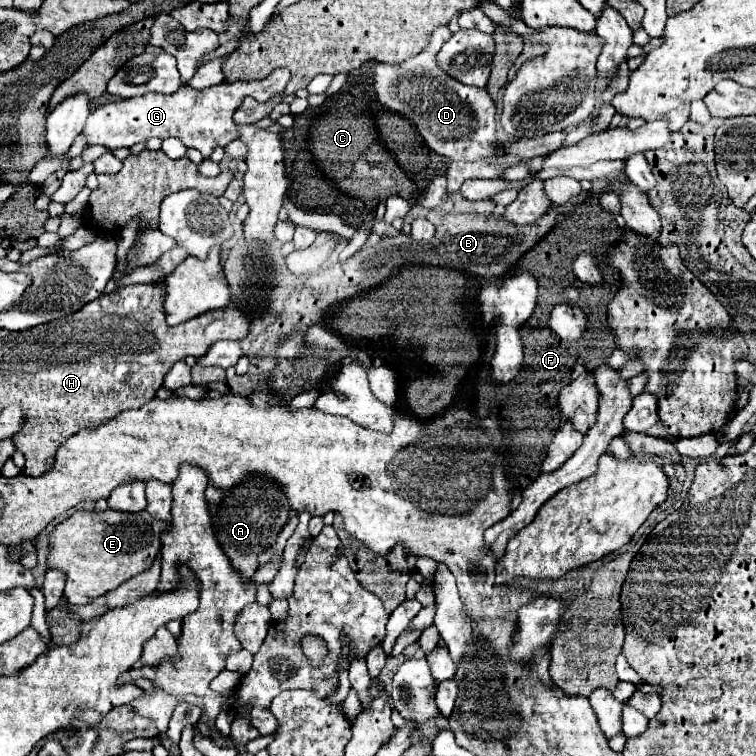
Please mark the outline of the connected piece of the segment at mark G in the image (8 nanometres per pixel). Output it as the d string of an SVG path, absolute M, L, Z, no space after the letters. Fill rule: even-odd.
M275 69L269 77L261 81L235 81L235 83L219 83L207 89L191 89L183 85L177 93L161 95L161 93L145 93L133 99L121 99L115 103L107 103L97 107L83 129L89 145L107 145L111 151L117 147L133 147L135 143L145 143L151 137L167 139L177 137L185 147L199 149L203 157L209 157L215 147L225 149L231 141L239 139L237 123L233 121L233 113L243 103L243 97L251 95L257 101L269 101L271 97L283 93L289 81L287 69Z

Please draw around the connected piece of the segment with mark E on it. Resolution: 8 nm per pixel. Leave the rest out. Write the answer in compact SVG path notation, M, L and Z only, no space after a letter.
M107 509L103 513L79 511L51 533L49 569L61 569L67 575L65 597L71 605L85 605L117 589L123 581L147 571L161 549L161 533L169 523L157 521L147 511L121 513Z

